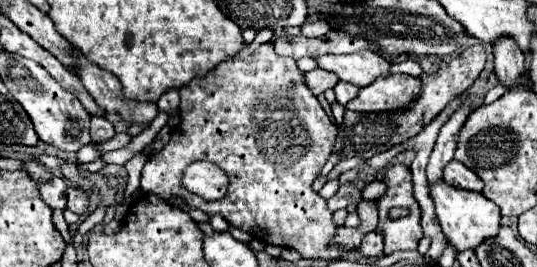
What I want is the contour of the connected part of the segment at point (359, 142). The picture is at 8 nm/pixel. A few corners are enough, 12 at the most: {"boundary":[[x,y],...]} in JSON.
{"boundary":[[468,47],[422,75],[412,109],[346,111],[334,153],[370,159],[418,135],[486,63]]}

